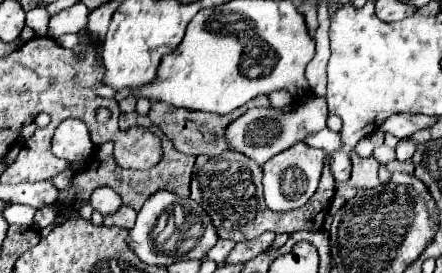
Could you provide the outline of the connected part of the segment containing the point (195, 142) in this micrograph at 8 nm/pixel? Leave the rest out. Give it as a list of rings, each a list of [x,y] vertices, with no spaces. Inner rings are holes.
[[[261,96],[261,98],[253,98],[249,104],[241,106],[239,110],[231,112],[231,114],[209,114],[209,112],[191,112],[191,110],[183,110],[183,108],[175,108],[171,104],[165,104],[165,102],[153,102],[151,104],[151,110],[149,110],[149,118],[153,124],[157,124],[163,134],[173,142],[173,146],[183,152],[183,154],[193,154],[193,156],[199,156],[199,154],[207,154],[207,156],[219,156],[221,152],[229,150],[229,144],[225,140],[225,128],[237,120],[245,110],[249,108],[271,108],[271,102],[267,96]]]

